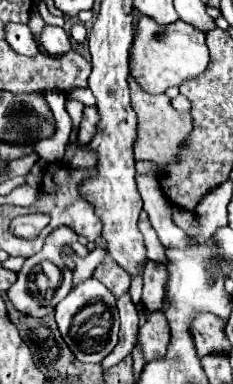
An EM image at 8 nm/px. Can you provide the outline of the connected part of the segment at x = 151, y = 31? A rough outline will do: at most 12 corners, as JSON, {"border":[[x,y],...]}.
{"border":[[142,16],[130,74],[148,94],[202,74],[204,36]]}

